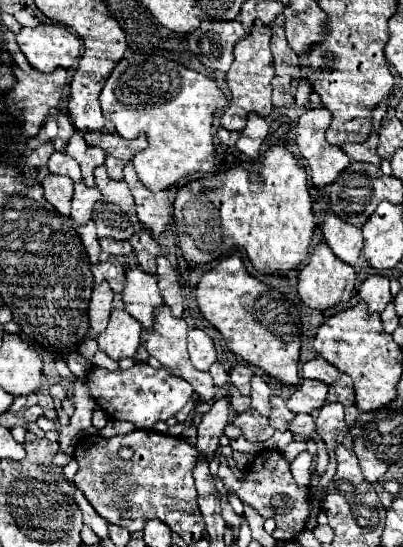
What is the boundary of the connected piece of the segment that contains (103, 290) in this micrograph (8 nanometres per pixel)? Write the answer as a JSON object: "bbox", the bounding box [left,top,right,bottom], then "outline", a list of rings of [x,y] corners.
{"bbox":[88,282,114,334],"outline":[[[102,282],[100,286],[96,286],[92,290],[90,306],[88,306],[88,320],[90,320],[90,330],[94,334],[100,334],[110,320],[112,296],[114,296],[114,292],[112,292],[110,284],[106,284],[106,282]]]}

